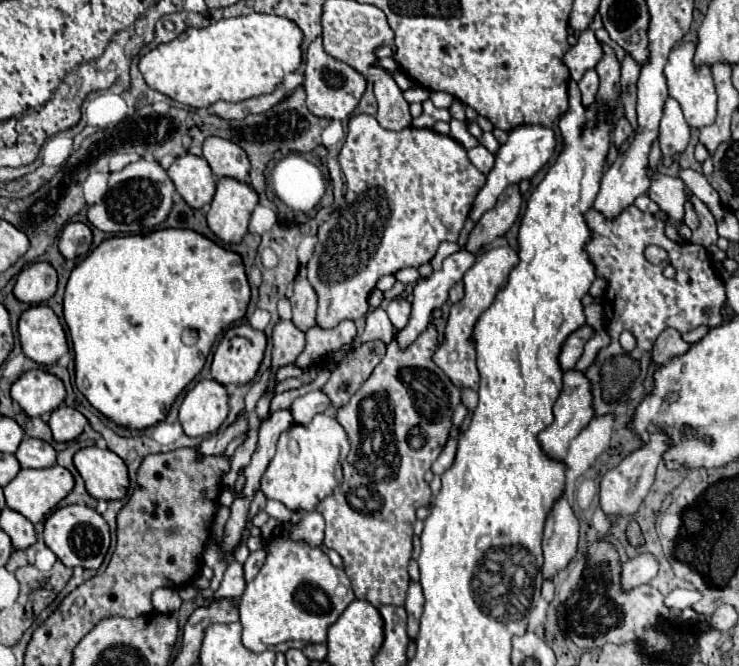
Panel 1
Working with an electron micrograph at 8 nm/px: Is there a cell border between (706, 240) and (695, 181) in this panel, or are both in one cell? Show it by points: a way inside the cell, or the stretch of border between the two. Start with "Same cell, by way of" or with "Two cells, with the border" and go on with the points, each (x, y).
Two cells, with the border (692, 195), (697, 196), (699, 200), (702, 200), (709, 207), (709, 210), (711, 210), (713, 216), (716, 218), (716, 223)

